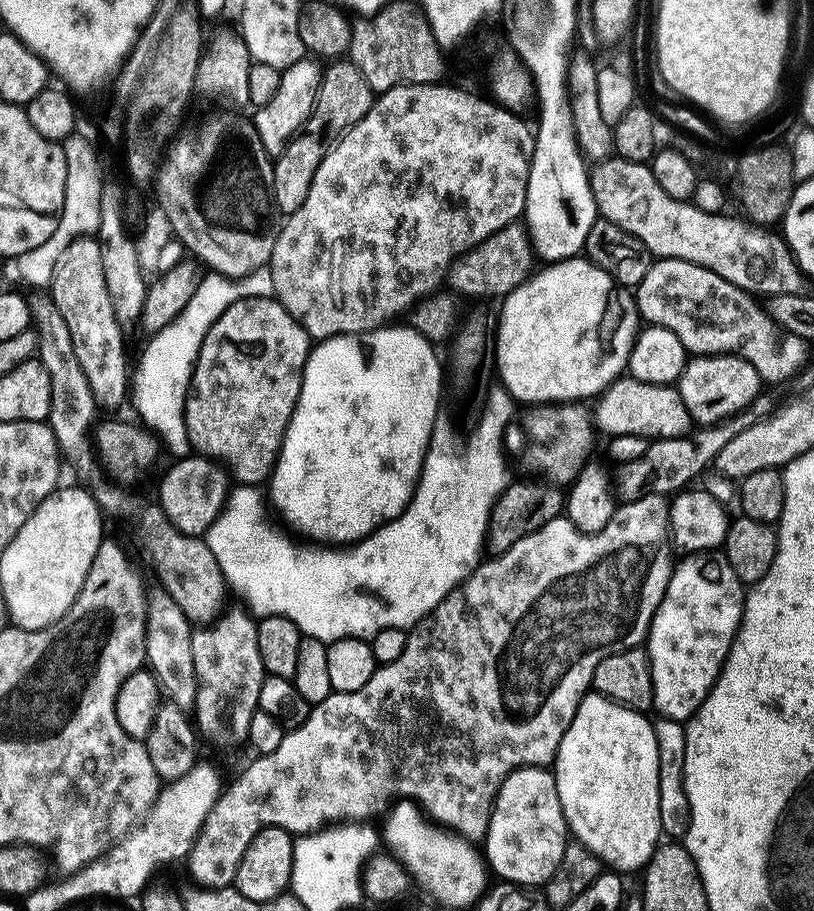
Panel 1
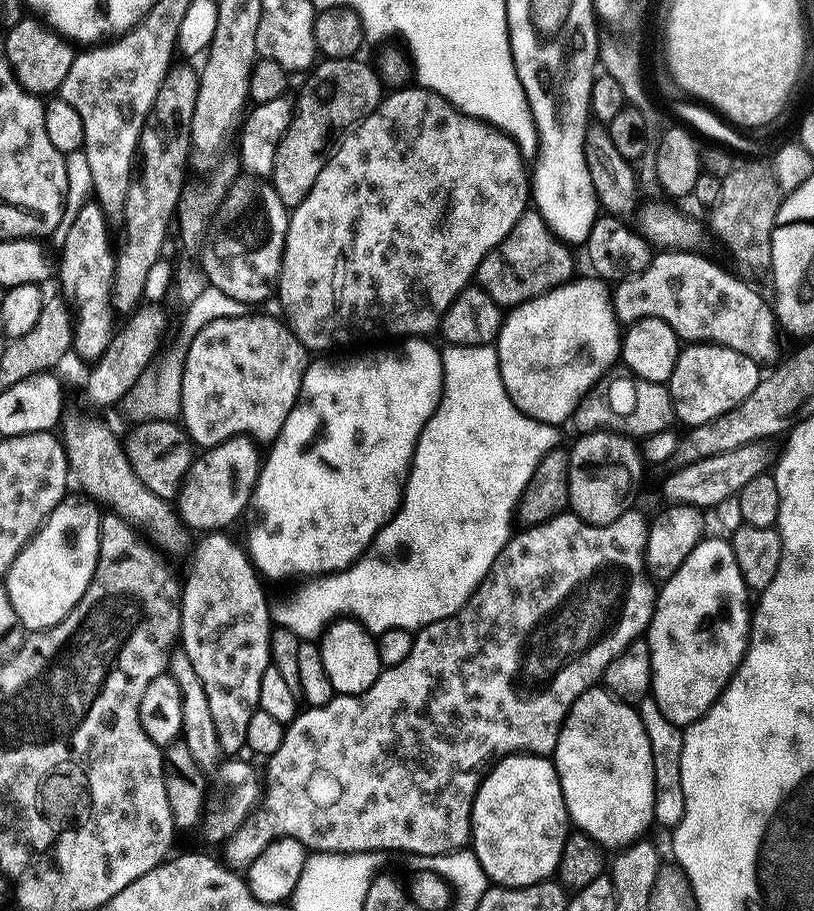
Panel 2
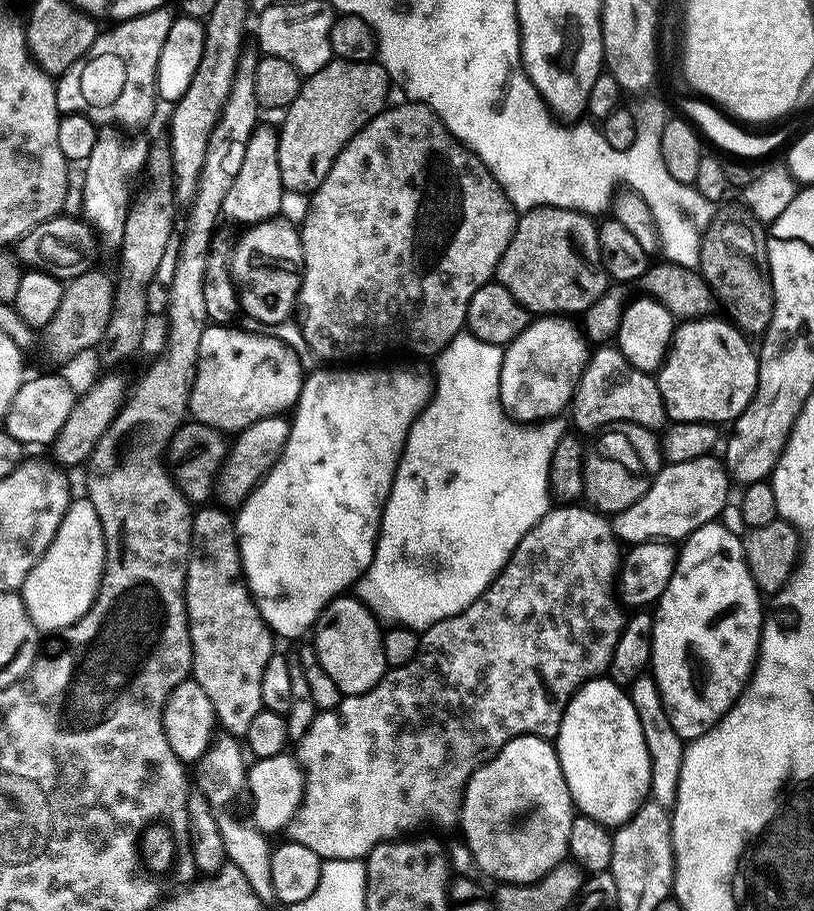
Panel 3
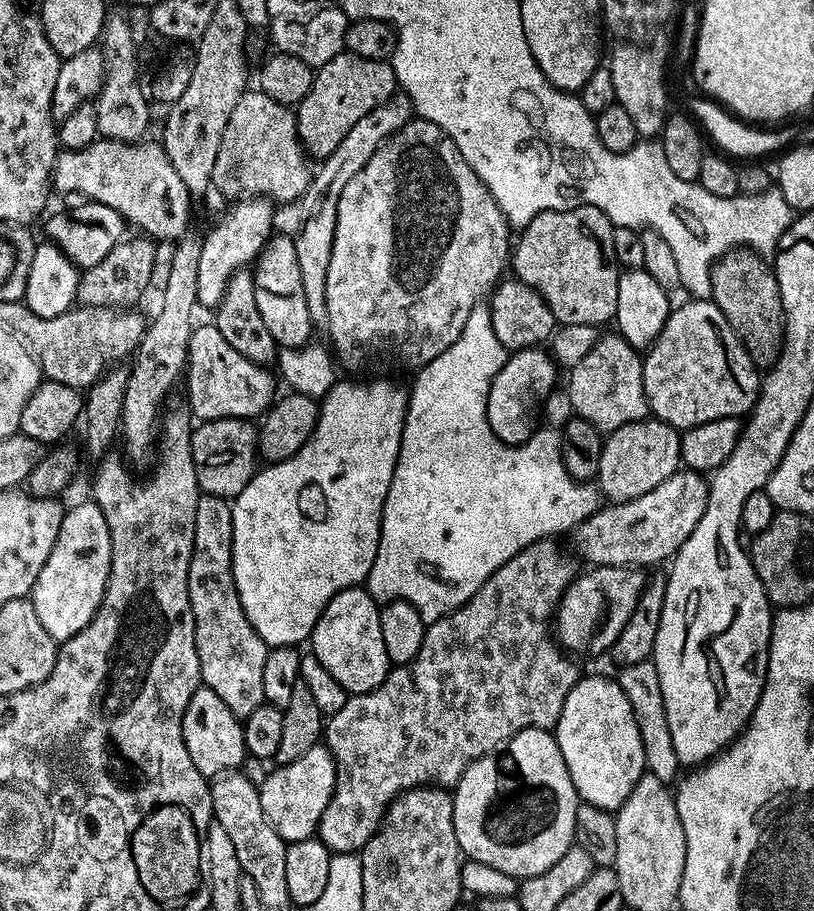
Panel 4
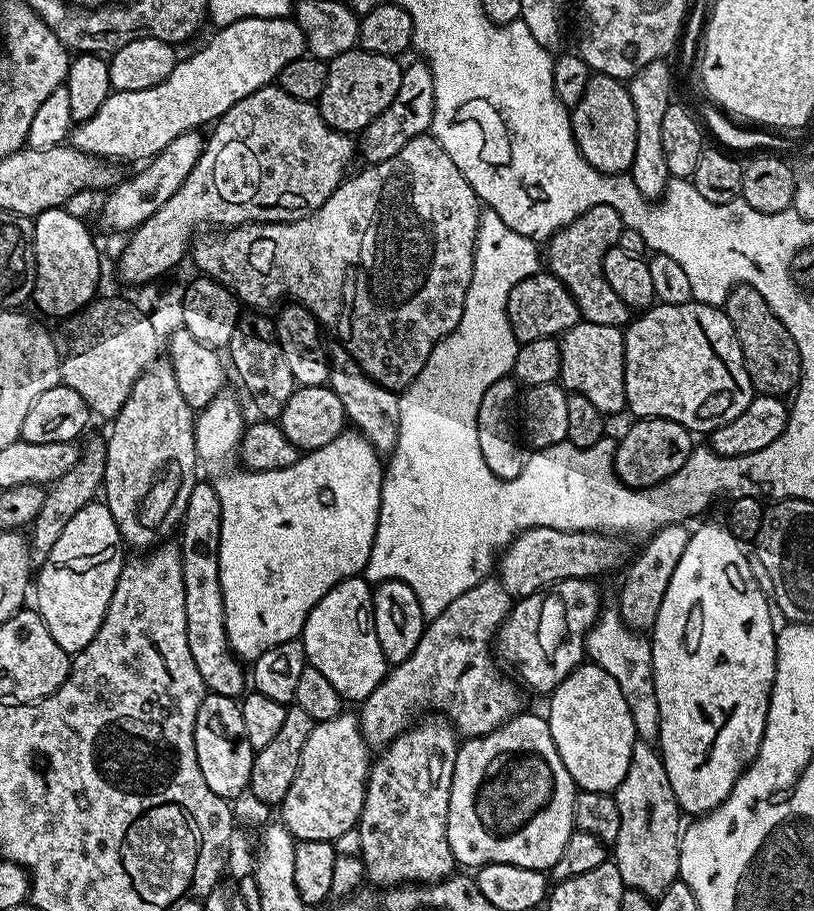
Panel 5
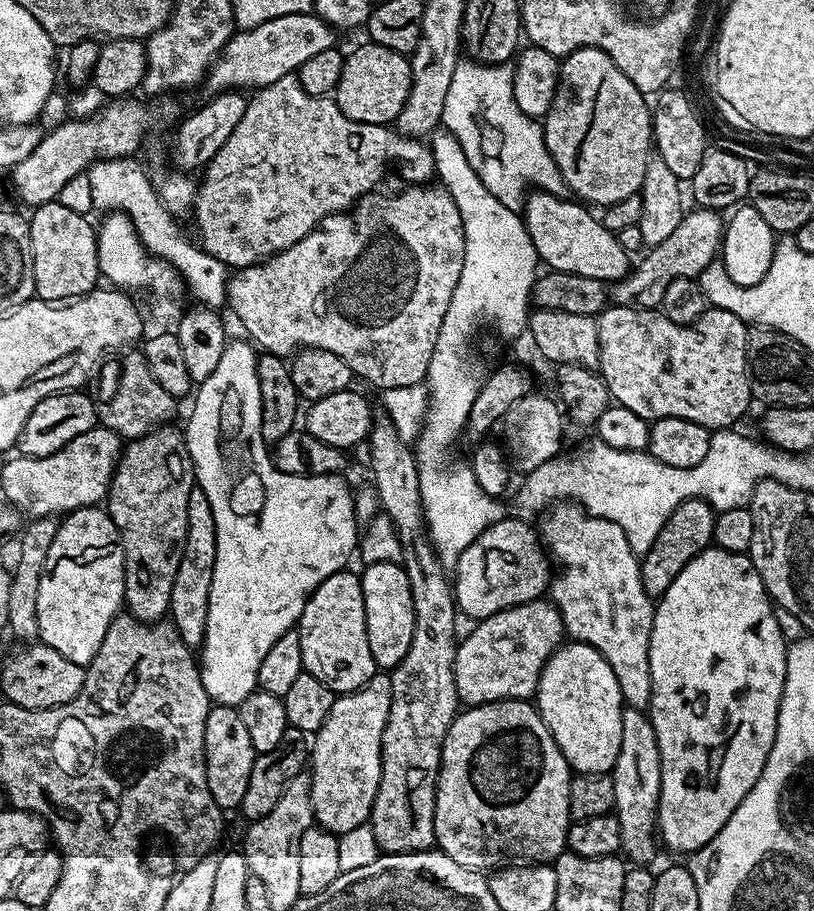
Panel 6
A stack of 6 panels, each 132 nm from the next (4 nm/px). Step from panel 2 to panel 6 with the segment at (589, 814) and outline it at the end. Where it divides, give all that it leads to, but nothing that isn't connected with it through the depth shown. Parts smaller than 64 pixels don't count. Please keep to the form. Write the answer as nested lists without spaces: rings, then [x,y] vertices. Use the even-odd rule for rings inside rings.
[[[568,642],[557,648],[556,653],[548,659],[540,672],[540,684],[536,688],[534,707],[540,713],[542,722],[550,730],[558,750],[566,758],[568,767],[576,774],[611,773],[618,762],[618,754],[622,746],[622,714],[625,702],[618,690],[618,678],[614,678],[614,670],[588,644]]]

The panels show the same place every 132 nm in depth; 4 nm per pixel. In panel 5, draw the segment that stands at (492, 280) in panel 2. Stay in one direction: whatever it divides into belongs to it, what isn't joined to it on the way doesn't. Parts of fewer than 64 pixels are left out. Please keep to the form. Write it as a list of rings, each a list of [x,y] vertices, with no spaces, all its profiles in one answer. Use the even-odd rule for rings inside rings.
[[[594,206],[586,210],[574,222],[559,228],[547,241],[546,268],[553,276],[557,276],[568,288],[568,292],[578,302],[580,315],[590,322],[598,322],[598,326],[614,326],[624,328],[630,320],[630,310],[604,277],[604,255],[608,249],[619,245],[620,235],[624,229],[622,218],[614,206]]]

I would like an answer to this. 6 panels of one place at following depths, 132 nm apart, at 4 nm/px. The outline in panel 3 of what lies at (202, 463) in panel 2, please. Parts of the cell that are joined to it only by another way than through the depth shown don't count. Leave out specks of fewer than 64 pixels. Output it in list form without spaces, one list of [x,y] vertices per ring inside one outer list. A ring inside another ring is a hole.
[[[283,415],[262,418],[243,430],[231,441],[228,455],[225,456],[220,471],[214,477],[214,496],[225,509],[236,510],[243,504],[253,488],[267,476],[276,464],[276,459],[288,441],[289,421]]]

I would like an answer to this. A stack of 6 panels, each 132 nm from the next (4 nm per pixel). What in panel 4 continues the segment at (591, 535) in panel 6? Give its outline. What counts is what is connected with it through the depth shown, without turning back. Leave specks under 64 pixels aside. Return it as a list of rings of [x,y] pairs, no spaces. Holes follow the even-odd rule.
[[[643,660],[634,666],[623,666],[619,672],[620,689],[626,694],[626,702],[630,702],[630,710],[634,710],[634,722],[638,722],[647,775],[671,785],[681,775],[682,765],[674,750],[674,741],[670,739],[670,722],[666,722],[666,702],[662,702],[662,682],[658,682],[656,665],[652,660]]]

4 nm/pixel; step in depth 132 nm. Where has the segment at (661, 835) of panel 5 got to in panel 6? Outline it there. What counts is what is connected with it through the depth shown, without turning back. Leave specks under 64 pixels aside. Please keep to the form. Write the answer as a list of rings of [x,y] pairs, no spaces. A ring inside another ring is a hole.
[[[625,707],[622,714],[622,746],[618,762],[610,773],[614,782],[616,807],[614,815],[620,819],[623,855],[636,866],[651,865],[658,849],[656,811],[660,805],[662,770],[658,754],[658,738],[654,734],[652,717],[647,711]]]

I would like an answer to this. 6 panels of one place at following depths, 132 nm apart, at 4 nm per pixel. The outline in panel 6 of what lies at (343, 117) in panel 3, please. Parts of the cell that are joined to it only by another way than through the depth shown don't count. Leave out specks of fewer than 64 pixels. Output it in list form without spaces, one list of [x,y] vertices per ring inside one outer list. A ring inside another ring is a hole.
[[[364,42],[361,48],[345,55],[342,78],[338,78],[334,99],[346,118],[363,124],[388,126],[395,121],[402,106],[406,106],[411,89],[412,66],[409,57],[403,52],[386,50],[386,46]]]

